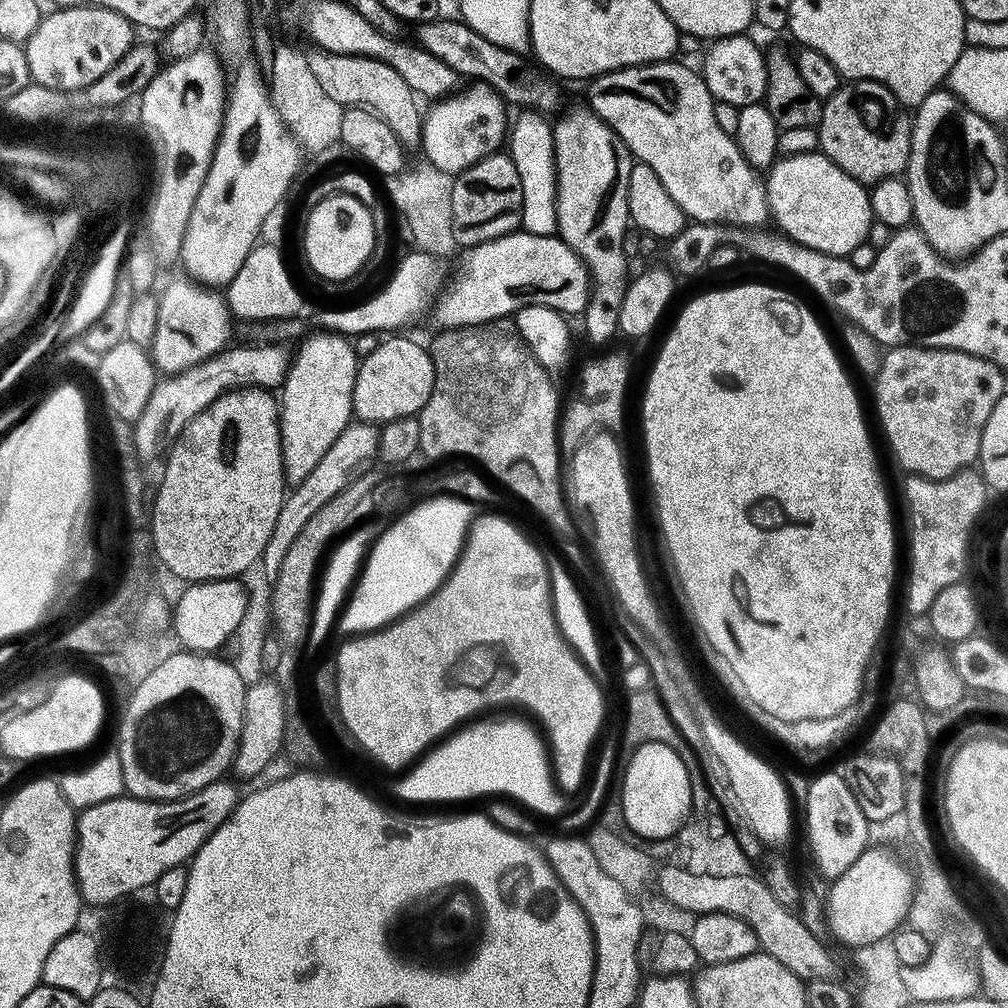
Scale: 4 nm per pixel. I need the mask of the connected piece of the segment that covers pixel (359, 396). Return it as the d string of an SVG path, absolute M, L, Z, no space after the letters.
M404 334L381 339L378 350L359 361L352 395L352 411L361 421L383 426L394 419L415 416L434 390L434 362L427 347L407 340Z

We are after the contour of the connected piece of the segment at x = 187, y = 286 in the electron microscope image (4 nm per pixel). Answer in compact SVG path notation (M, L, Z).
M191 278L184 280L172 280L164 288L164 293L158 296L158 316L157 330L154 332L154 338L150 347L152 363L164 374L175 374L200 364L203 360L210 359L211 356L217 356L220 352L229 347L228 339L232 336L232 322L234 316L228 309L227 299L220 296L215 287L205 286Z

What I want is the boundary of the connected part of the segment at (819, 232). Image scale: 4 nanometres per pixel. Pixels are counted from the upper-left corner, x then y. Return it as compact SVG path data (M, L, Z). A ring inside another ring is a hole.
M817 150L814 152L807 152L806 154L780 156L779 159L773 163L772 167L767 169L766 187L768 189L768 211L774 224L776 220L777 226L775 225L775 227L788 239L796 241L797 244L801 244L807 248L813 248L819 252L825 252L831 256L843 256L848 258L853 255L851 252L854 251L860 243L863 245L865 241L867 241L868 231L874 219L872 214L872 198L869 189L865 187L865 185L858 183L854 178L850 178L850 174L846 174L838 166L834 166L834 162L830 162L830 158L826 158L823 152Z

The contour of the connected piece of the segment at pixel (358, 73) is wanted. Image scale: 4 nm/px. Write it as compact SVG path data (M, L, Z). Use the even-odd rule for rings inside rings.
M312 50L307 53L310 70L318 78L322 90L326 90L334 102L353 108L370 108L377 116L382 117L386 126L394 130L394 134L402 142L414 142L421 139L423 130L422 108L420 110L418 97L410 86L386 62L375 56L351 56L350 54L334 54L323 50Z

